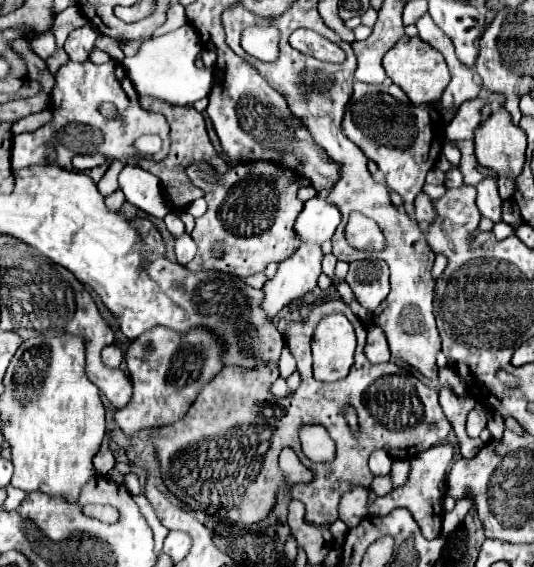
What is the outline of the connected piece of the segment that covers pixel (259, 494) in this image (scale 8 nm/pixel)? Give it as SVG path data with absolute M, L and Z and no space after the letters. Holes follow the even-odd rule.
M342 299L324 301L310 311L308 319L300 322L289 322L285 340L296 360L297 371L302 377L300 387L292 395L288 395L284 399L276 399L270 393L270 385L276 381L276 367L272 367L272 363L260 365L254 371L248 371L248 369L242 369L242 367L224 367L208 385L204 385L204 389L200 391L198 399L194 401L190 411L184 415L184 419L180 419L178 423L172 423L172 425L154 429L154 445L156 445L160 465L162 465L164 483L180 501L188 503L192 509L200 509L208 515L218 515L222 519L228 519L228 521L234 521L234 523L248 523L248 525L266 519L270 515L270 511L274 509L278 489L284 483L284 473L278 467L280 449L292 447L294 453L298 455L300 463L312 471L314 479L310 483L294 483L294 495L290 495L290 497L298 499L306 505L306 521L316 523L316 525L326 525L326 523L330 525L338 519L340 497L342 497L342 493L348 491L350 483L370 487L374 475L368 469L368 455L372 453L372 449L382 447L390 455L396 457L400 451L414 449L422 443L426 443L426 449L430 449L430 447L442 443L448 437L448 433L452 431L450 421L446 419L446 415L440 409L436 389L424 385L418 377L414 377L400 363L374 365L366 359L366 355L364 355L366 325L352 313L352 309ZM334 312L344 313L350 319L350 323L354 325L357 338L356 359L354 359L354 365L352 365L350 375L346 379L336 381L336 383L320 383L312 377L310 337L312 337L314 325L326 315ZM344 405L354 405L356 411L358 411L358 421L360 421L358 437L352 435L350 427L346 425L344 417L340 415ZM300 425L324 425L326 427L332 441L336 443L336 457L330 463L316 465L314 461L310 461L302 453L300 439L298 439Z

